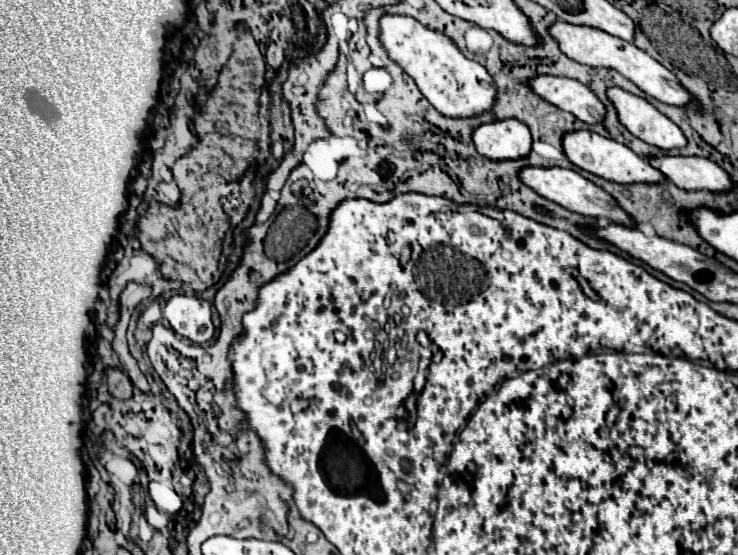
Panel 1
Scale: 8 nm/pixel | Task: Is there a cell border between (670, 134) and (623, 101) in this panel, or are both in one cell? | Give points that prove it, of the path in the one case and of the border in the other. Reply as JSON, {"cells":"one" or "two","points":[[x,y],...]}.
{"cells":"one","points":[[647,119]]}

